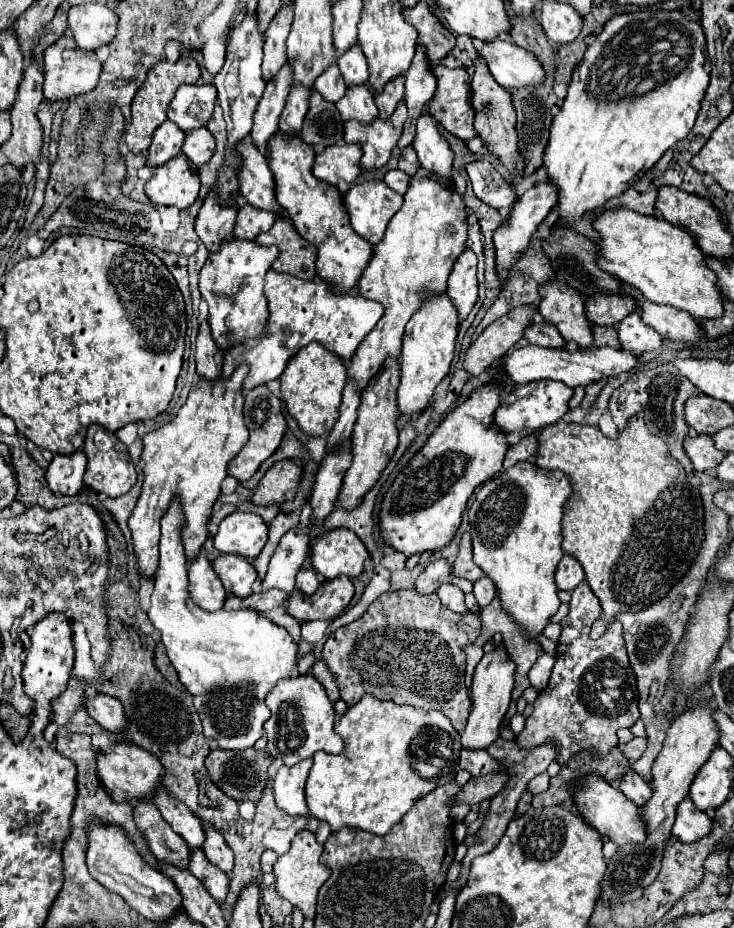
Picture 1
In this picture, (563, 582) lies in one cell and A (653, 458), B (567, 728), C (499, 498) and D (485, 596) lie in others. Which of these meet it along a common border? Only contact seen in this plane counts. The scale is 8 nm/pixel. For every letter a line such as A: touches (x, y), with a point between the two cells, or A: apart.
A: touches (577, 561)
B: touches (577, 584)
C: touches (555, 570)
D: apart

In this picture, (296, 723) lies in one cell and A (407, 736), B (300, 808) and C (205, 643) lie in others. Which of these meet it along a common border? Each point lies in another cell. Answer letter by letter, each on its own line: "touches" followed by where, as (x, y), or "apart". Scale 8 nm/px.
A: touches (341, 739)
B: touches (297, 763)
C: touches (267, 704)

